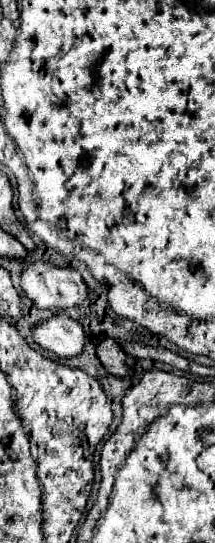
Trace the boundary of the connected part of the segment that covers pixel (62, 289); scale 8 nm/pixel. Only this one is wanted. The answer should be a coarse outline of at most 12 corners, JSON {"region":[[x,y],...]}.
{"region":[[45,261],[23,269],[21,287],[39,309],[77,307],[83,277]]}

